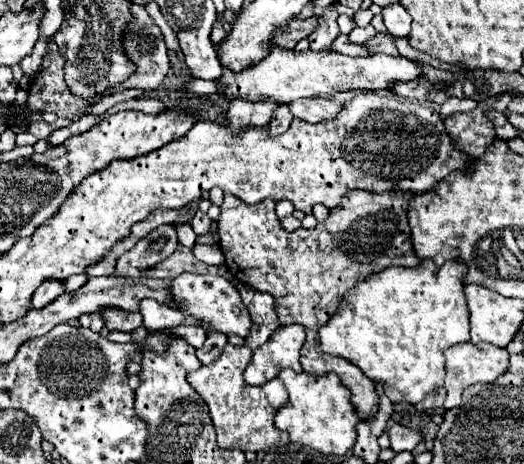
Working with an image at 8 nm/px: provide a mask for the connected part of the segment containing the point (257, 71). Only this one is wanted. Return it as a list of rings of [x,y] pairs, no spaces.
[[[272,46],[270,54],[262,62],[242,72],[232,72],[224,68],[222,78],[216,82],[226,86],[224,92],[230,96],[242,96],[248,100],[268,96],[282,104],[288,104],[298,98],[330,98],[344,90],[388,90],[392,88],[392,84],[416,80],[420,74],[422,66],[402,56],[374,54],[368,58],[352,58],[338,52],[296,52]]]

